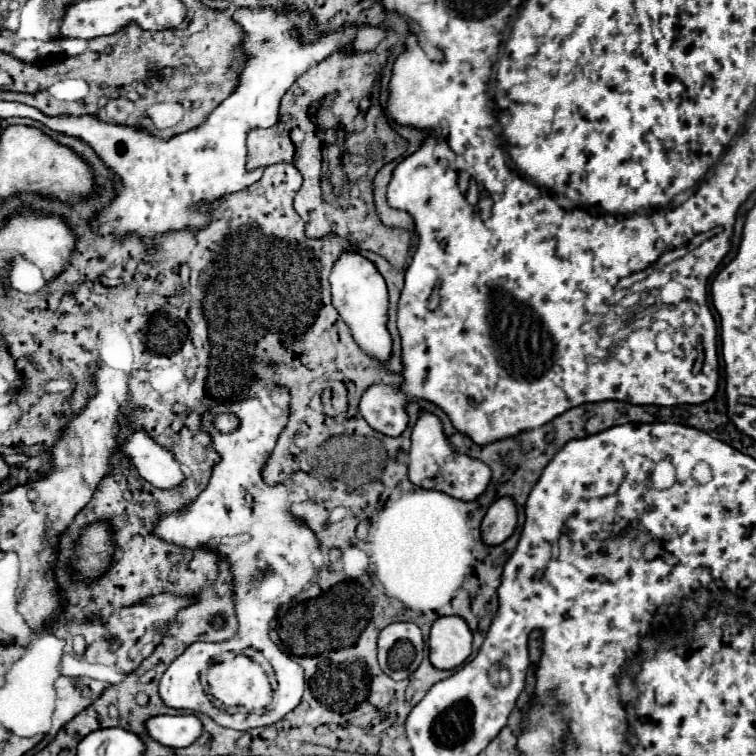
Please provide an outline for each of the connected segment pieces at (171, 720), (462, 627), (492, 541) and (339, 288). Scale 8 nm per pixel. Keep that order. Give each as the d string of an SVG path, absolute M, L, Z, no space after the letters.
M158 715L146 721L152 739L166 747L190 747L204 731L202 721L196 715Z
M440 617L430 631L430 663L448 671L460 667L472 653L472 633L462 617Z
M502 497L490 505L486 517L482 519L480 531L482 541L486 545L500 545L504 543L516 529L516 505L510 497Z
M350 251L344 253L330 275L332 283L332 305L338 309L340 317L348 323L352 329L352 335L356 343L374 359L388 361L390 349L392 349L392 339L386 329L386 315L388 315L388 293L386 293L386 283L378 269L364 259L362 255Z

